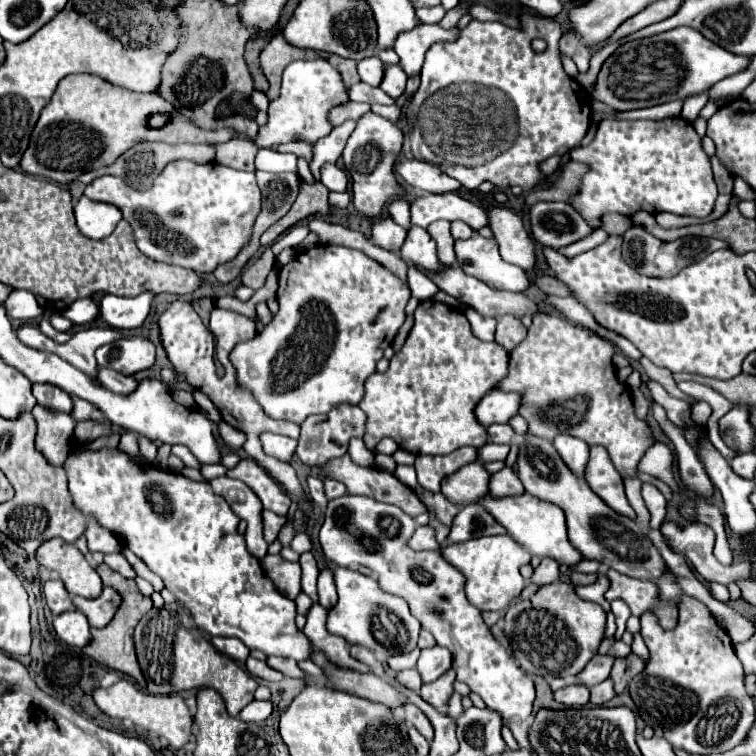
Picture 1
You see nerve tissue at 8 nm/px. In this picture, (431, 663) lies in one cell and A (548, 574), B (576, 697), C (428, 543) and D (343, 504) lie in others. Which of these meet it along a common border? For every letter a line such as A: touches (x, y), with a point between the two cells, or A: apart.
A: apart
B: apart
C: apart
D: touches (449, 651)

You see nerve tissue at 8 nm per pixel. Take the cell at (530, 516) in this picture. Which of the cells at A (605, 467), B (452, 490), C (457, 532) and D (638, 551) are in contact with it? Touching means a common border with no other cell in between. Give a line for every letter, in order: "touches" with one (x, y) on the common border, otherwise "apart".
A: apart
B: touches (481, 496)
C: touches (492, 516)
D: touches (564, 518)

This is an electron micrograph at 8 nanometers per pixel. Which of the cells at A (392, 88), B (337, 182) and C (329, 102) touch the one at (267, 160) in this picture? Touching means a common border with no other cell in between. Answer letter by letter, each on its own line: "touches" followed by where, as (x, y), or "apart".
A: apart
B: apart
C: touches (265, 147)

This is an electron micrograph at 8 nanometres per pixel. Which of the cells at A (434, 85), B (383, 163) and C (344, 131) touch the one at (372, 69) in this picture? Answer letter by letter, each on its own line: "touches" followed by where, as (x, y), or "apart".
A: apart
B: apart
C: apart

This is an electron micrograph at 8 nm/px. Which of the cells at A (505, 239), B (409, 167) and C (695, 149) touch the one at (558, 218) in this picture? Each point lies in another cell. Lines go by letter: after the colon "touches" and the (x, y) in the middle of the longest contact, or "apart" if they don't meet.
A: touches (532, 236)
B: apart
C: touches (582, 217)

